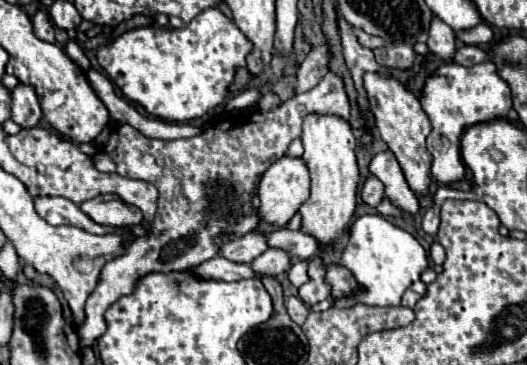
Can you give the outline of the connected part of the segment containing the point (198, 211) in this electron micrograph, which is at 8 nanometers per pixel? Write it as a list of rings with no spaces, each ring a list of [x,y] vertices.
[[[328,73],[314,89],[290,97],[272,111],[232,115],[230,119],[188,139],[150,139],[130,125],[114,129],[106,147],[92,157],[96,169],[152,183],[160,193],[158,213],[150,225],[150,235],[136,239],[130,243],[126,255],[104,265],[98,285],[86,301],[84,323],[78,325],[80,347],[92,345],[106,333],[104,313],[120,297],[130,295],[144,275],[196,267],[198,263],[218,255],[224,235],[242,237],[258,227],[258,179],[270,163],[284,157],[290,141],[300,137],[302,121],[310,113],[336,115],[348,121],[350,105],[346,103],[346,91],[340,77]]]

